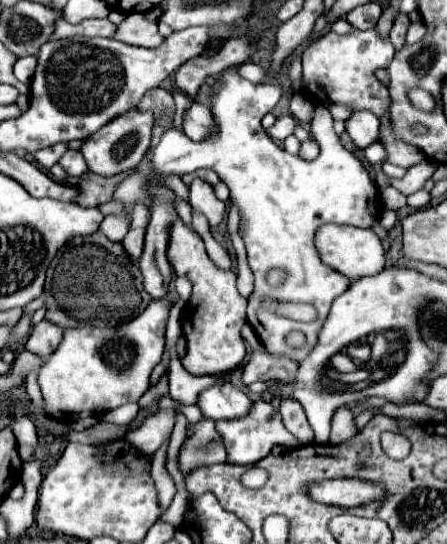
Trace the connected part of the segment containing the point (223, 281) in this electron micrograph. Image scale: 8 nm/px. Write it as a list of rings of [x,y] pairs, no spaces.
[[[176,218],[170,226],[168,260],[176,274],[194,284],[194,292],[182,310],[182,332],[188,340],[182,366],[194,376],[220,376],[236,368],[246,356],[246,346],[240,336],[240,328],[246,322],[246,298],[236,290],[236,274],[218,268],[208,258],[202,238],[182,218]]]

